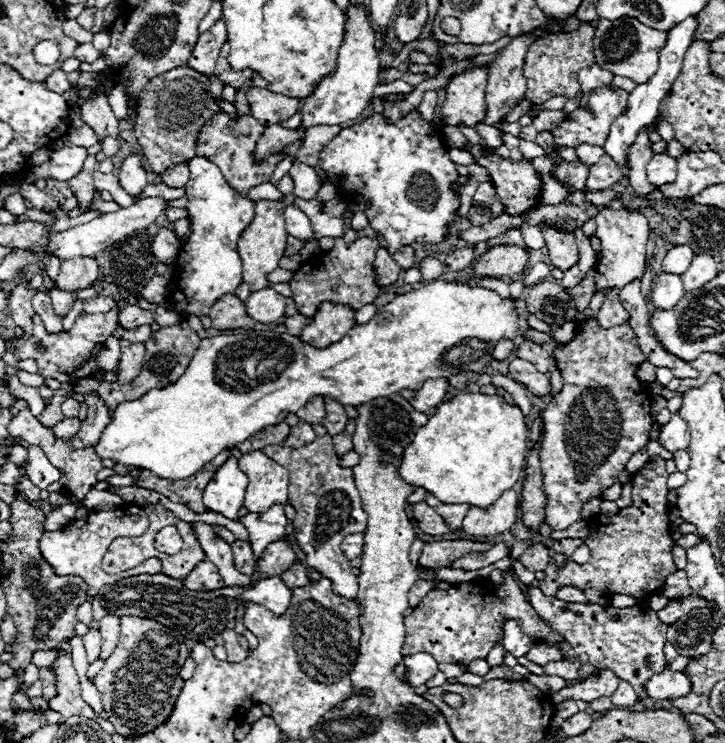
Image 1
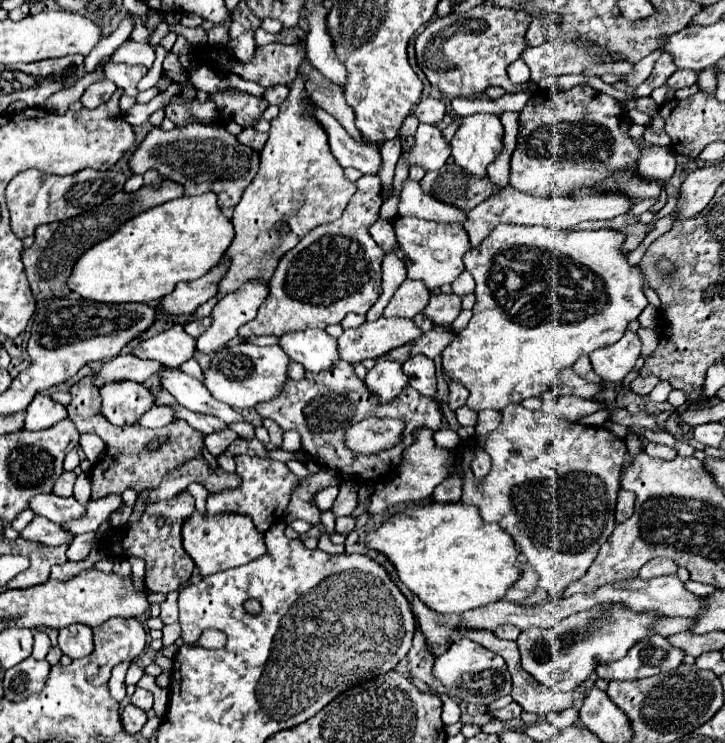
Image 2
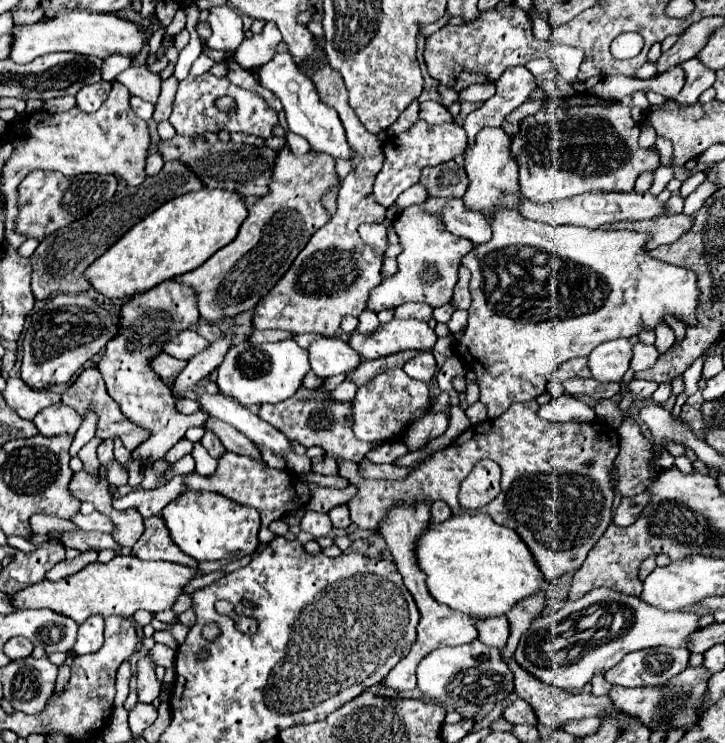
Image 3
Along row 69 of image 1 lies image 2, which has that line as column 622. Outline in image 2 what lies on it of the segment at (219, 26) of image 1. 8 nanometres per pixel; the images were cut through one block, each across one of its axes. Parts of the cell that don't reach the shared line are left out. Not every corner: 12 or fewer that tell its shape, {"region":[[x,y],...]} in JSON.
{"region":[[502,112],[498,192],[468,212],[476,248],[500,222],[572,228],[628,214],[624,192],[534,198],[510,184],[520,112]]}

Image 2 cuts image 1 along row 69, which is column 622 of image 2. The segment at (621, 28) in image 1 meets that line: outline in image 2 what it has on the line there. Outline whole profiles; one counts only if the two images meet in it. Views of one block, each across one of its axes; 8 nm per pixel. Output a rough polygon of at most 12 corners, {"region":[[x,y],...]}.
{"region":[[622,604],[518,636],[522,668],[576,690],[654,636],[660,612]]}

